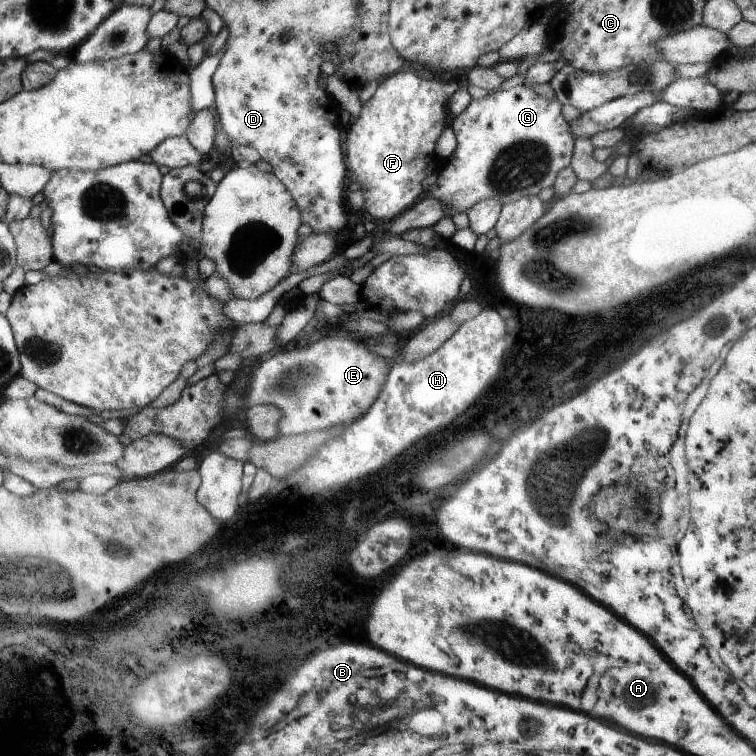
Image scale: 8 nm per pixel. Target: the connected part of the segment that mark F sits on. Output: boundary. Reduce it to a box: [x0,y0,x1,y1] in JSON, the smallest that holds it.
[345,67,461,220]

